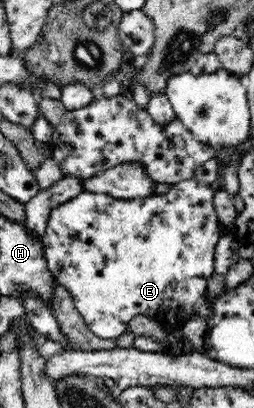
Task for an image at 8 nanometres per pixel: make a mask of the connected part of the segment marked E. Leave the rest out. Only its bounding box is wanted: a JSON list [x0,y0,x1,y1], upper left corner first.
[41,178,221,340]

